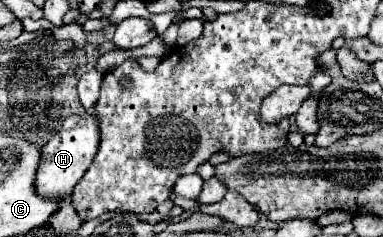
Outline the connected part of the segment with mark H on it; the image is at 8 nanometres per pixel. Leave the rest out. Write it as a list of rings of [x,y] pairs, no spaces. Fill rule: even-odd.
[[[87,112],[85,118],[75,118],[75,116],[67,118],[63,128],[41,150],[41,160],[35,176],[37,194],[53,200],[71,200],[73,186],[85,176],[87,168],[91,166],[93,156],[97,154],[97,146],[99,146],[97,118],[93,118],[91,112]]]

